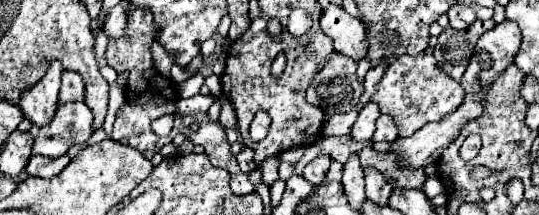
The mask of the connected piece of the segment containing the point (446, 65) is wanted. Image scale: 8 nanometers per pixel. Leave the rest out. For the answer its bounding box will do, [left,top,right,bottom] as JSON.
[433,19,495,81]

